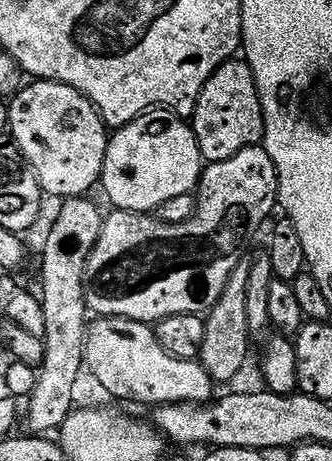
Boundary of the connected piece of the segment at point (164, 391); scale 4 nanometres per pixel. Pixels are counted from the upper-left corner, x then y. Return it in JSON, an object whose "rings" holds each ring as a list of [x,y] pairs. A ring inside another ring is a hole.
{"rings":[[[129,320],[129,334],[116,334],[106,339],[105,350],[89,352],[93,370],[103,380],[111,393],[111,400],[135,402],[137,404],[206,403],[212,394],[215,381],[200,361],[178,359],[171,356],[156,342],[154,329],[150,325]]]}

